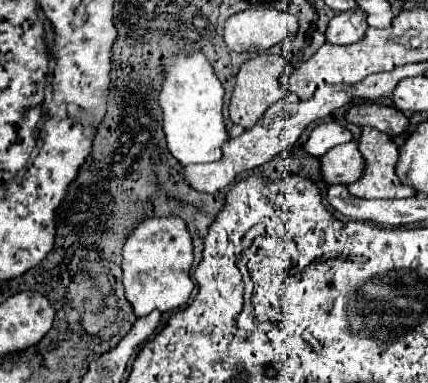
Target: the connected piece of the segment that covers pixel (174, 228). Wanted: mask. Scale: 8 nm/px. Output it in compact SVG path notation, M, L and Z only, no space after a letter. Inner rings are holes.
M149 217L127 239L123 247L123 287L137 317L153 309L171 311L183 307L193 291L189 267L193 263L193 239L181 217Z

